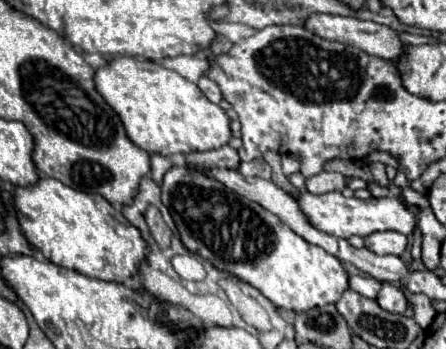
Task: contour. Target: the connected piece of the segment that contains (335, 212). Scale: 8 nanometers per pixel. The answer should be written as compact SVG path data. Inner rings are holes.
M305 190L299 194L297 204L313 228L337 238L349 238L351 234L365 238L377 230L395 230L409 236L417 224L417 210L413 206L401 204L397 198L371 196L369 200L359 200L359 198L345 198L341 192L311 194Z

